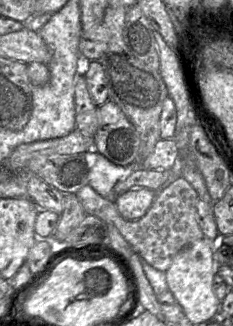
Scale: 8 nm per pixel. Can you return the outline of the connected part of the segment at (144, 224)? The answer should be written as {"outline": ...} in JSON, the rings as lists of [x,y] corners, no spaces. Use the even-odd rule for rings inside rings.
{"outline":[[[182,176],[160,190],[155,190],[155,199],[147,213],[138,220],[126,220],[118,212],[114,200],[98,194],[89,184],[82,187],[77,197],[87,215],[94,215],[105,223],[113,223],[124,239],[149,265],[166,272],[173,258],[192,242],[203,239],[204,234],[197,222],[197,192]]]}

